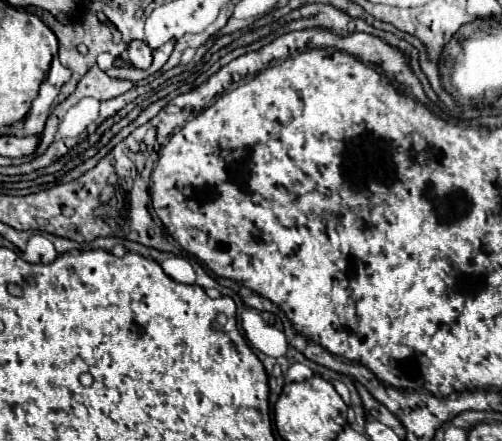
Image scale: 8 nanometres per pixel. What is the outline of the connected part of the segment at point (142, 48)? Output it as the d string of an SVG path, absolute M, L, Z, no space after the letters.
M131 41L129 49L127 49L127 59L131 65L135 65L139 69L149 69L149 65L153 61L153 51L149 49L149 45L145 41Z

